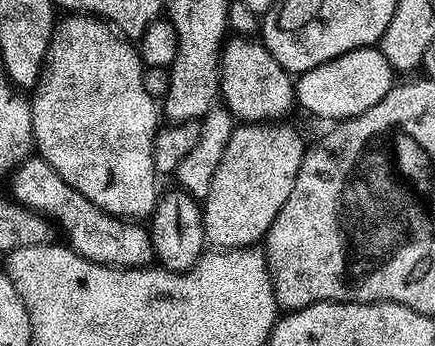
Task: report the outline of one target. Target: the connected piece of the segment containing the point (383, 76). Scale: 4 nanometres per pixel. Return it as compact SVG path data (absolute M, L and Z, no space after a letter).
M365 47L302 75L295 84L295 100L307 113L340 124L377 107L396 84L396 70L385 54L378 47Z

